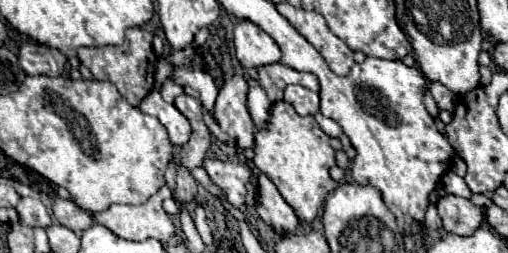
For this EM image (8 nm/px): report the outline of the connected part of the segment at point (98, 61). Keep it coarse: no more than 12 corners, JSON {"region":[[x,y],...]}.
{"region":[[128,29],[118,47],[80,47],[96,79],[134,107],[154,87],[152,33]]}

